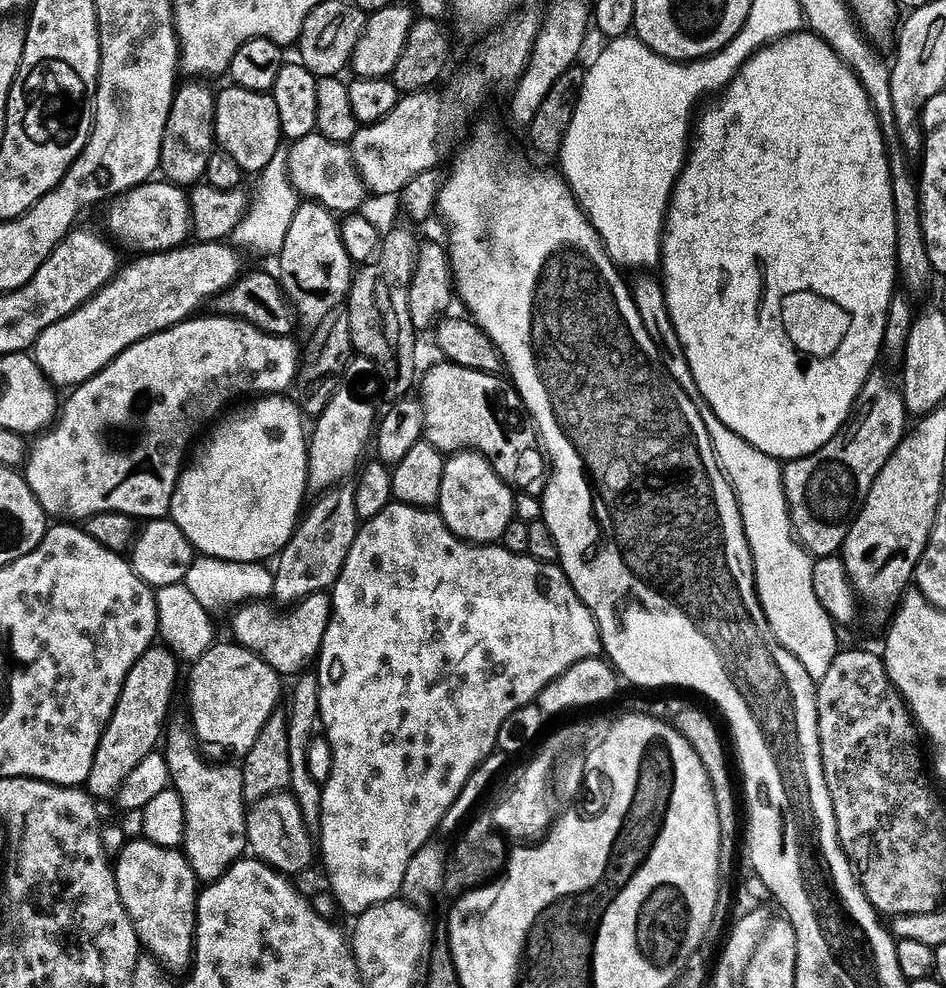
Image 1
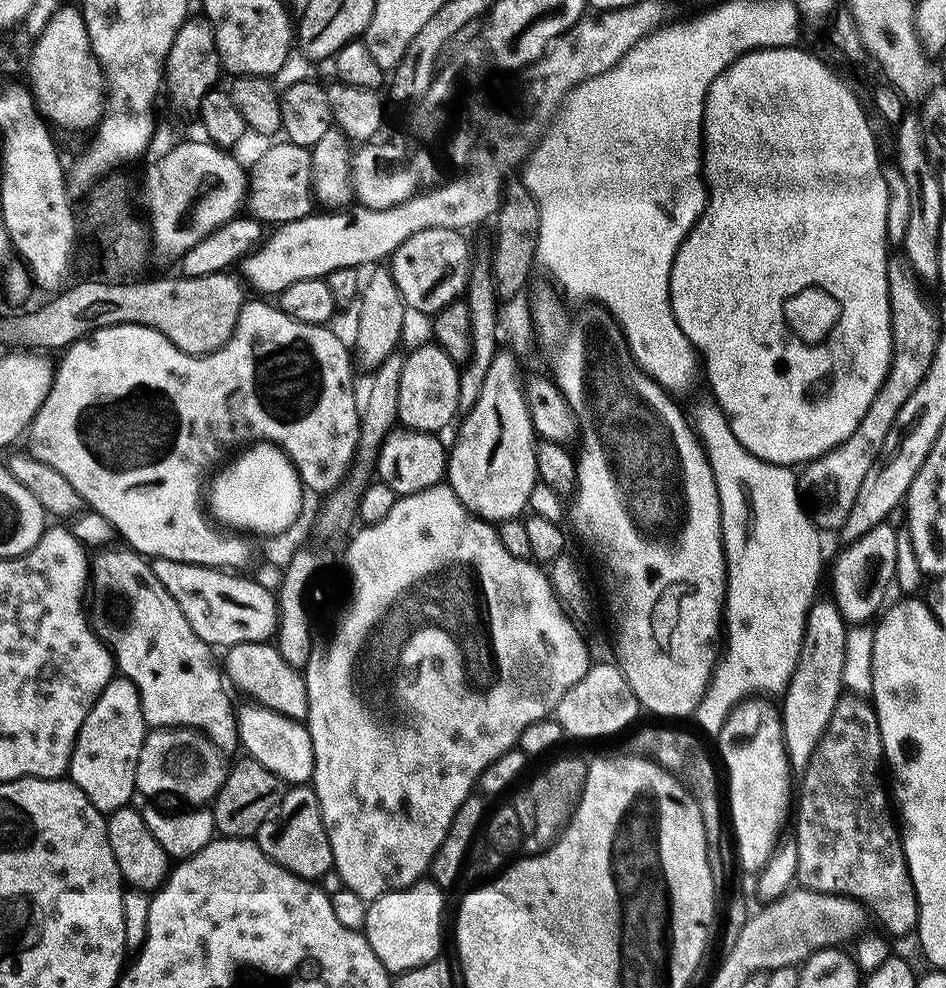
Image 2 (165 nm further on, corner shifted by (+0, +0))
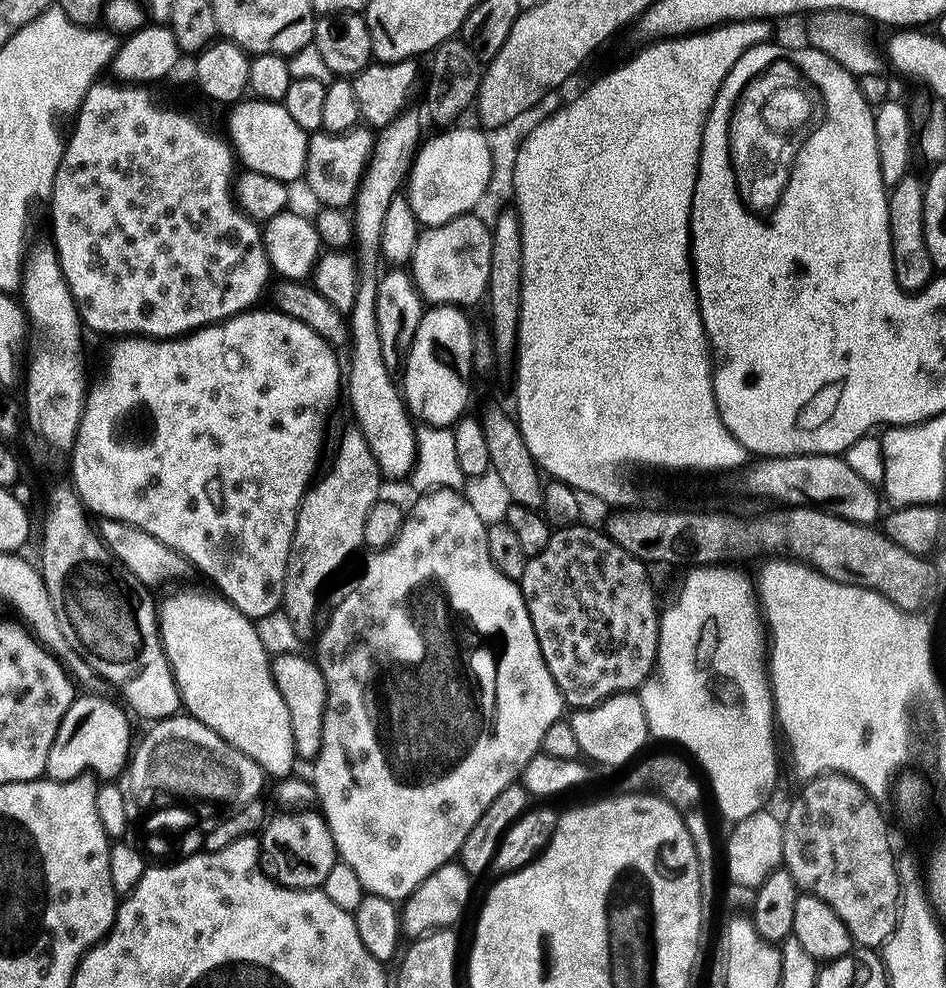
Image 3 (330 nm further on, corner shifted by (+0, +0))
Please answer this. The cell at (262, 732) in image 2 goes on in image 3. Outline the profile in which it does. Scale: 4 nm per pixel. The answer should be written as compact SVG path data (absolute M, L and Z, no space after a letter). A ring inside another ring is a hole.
M180 592L177 596L170 597L165 604L161 603L158 611L160 614L160 640L164 643L164 653L172 667L176 685L180 687L180 698L187 715L193 716L198 722L202 722L210 730L217 732L227 744L234 746L242 754L249 756L261 768L265 777L291 777L295 773L292 771L295 770L296 764L298 765L298 757L296 755L296 729L292 726L292 715L282 698L282 694L278 694L278 686L274 682L274 674L272 673L270 655L263 648L257 625L253 621L245 618L228 600L216 594L213 594L213 596L199 596L196 592Z

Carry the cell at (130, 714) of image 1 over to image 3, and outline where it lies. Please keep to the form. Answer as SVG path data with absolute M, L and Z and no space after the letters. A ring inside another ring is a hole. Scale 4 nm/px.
M100 694L77 695L50 750L47 779L65 784L80 776L95 774L101 781L112 782L129 767L134 751L132 724L128 721L129 713L119 703L111 704L104 699L108 698Z

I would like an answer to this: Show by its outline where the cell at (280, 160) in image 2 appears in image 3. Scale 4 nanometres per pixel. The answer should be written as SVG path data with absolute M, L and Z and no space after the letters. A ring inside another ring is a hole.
M367 126L354 127L344 135L332 135L323 130L309 135L306 185L324 208L348 210L355 205L360 183L368 172L372 155L376 153L377 139L377 133Z

